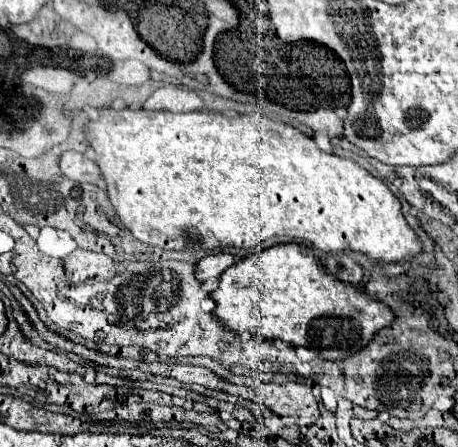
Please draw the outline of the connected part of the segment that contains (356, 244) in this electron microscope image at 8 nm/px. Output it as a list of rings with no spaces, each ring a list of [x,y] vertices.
[[[108,108],[100,114],[98,120],[90,120],[86,124],[86,136],[96,152],[96,162],[102,170],[102,176],[106,180],[108,198],[118,214],[118,218],[124,222],[124,226],[132,232],[134,238],[140,242],[160,246],[164,250],[212,250],[212,248],[254,248],[262,240],[268,240],[272,236],[290,236],[296,240],[308,240],[322,252],[360,252],[376,262],[402,262],[408,258],[414,258],[422,254],[422,244],[414,232],[414,228],[408,226],[406,218],[400,212],[400,200],[392,194],[392,190],[380,180],[374,178],[368,170],[358,166],[356,162],[348,158],[340,158],[334,154],[322,152],[310,136],[300,132],[294,126],[288,126],[284,122],[276,122],[264,114],[244,114],[240,118],[228,118],[224,114],[216,112],[168,112],[168,110],[114,110]]]

